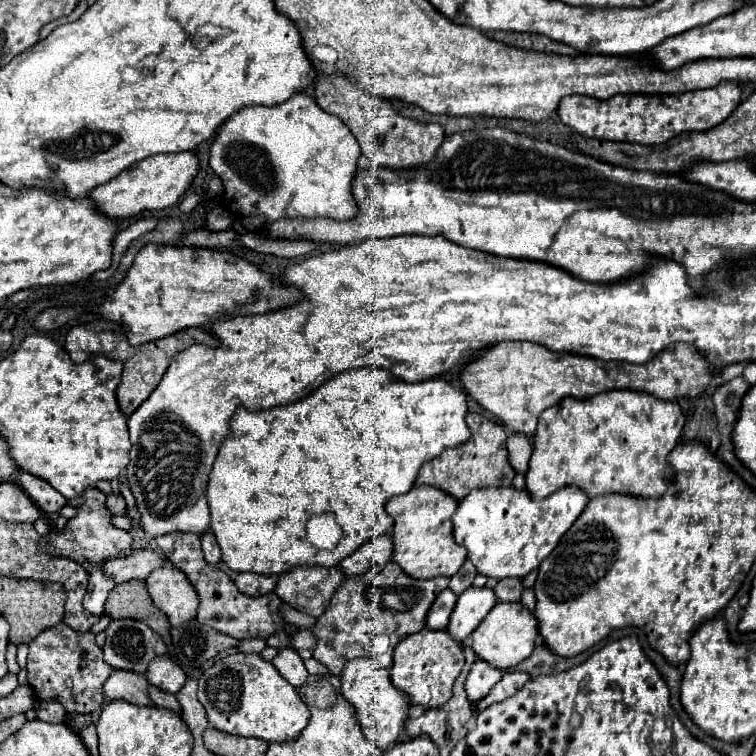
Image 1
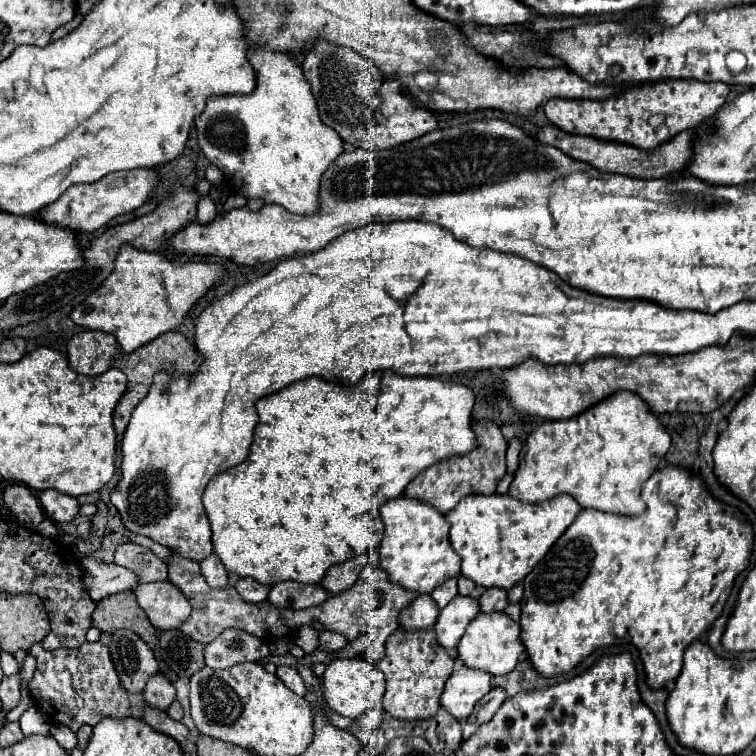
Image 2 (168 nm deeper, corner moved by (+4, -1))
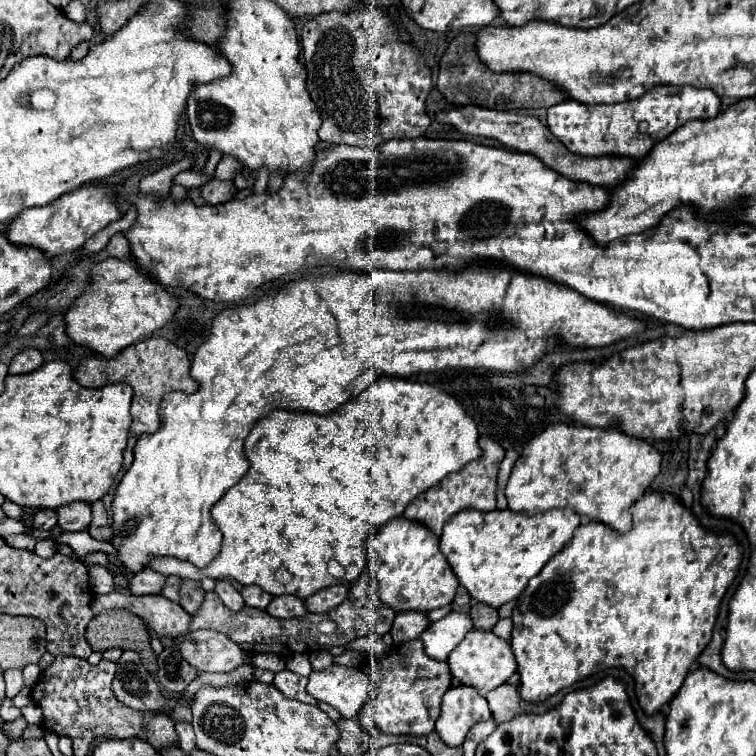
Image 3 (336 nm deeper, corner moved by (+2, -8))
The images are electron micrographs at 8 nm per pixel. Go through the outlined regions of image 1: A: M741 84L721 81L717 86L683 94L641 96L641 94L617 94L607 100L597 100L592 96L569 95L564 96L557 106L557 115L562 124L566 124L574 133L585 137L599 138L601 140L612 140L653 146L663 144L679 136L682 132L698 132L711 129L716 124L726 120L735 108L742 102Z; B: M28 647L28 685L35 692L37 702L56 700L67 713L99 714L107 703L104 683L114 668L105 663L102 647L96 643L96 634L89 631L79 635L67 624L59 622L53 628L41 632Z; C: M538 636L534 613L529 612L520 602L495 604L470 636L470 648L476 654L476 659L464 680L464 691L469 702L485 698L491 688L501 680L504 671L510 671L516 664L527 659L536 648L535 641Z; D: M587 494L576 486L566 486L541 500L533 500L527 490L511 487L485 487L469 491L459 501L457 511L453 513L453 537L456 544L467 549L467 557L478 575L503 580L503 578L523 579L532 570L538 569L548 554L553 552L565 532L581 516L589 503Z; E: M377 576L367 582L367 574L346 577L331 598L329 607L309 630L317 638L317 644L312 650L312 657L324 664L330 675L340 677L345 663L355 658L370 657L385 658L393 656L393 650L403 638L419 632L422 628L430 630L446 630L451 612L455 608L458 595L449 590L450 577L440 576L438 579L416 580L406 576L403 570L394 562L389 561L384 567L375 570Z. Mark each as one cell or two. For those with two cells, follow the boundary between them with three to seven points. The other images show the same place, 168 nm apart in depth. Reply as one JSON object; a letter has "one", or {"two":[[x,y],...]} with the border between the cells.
{"A":"one","B":"one","C":{"two":[[476,659],[484,659],[492,667],[503,671]]},"D":"one","E":{"two":[[448,587],[443,589],[430,604],[426,612],[426,626]]}}

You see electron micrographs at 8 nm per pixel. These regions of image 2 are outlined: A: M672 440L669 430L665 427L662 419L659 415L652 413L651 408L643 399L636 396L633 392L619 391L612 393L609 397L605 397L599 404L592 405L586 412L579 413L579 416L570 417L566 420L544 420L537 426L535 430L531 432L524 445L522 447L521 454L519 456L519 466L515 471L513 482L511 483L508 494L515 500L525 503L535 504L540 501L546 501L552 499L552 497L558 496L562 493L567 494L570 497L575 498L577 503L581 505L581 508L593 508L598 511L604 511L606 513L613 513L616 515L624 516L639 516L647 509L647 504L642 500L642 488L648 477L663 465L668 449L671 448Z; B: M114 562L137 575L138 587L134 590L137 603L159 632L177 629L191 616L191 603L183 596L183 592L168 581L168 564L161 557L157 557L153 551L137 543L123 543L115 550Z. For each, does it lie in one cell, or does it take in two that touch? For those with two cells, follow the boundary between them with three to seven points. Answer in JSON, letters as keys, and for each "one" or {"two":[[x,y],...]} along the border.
{"A":"one","B":{"two":[[167,580],[140,582],[138,584]]}}

